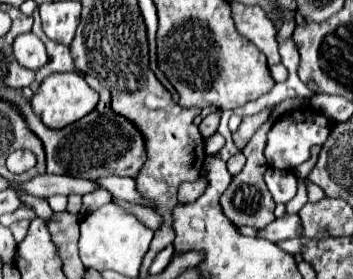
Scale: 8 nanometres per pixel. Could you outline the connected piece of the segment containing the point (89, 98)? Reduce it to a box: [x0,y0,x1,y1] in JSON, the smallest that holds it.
[32,71,98,129]

